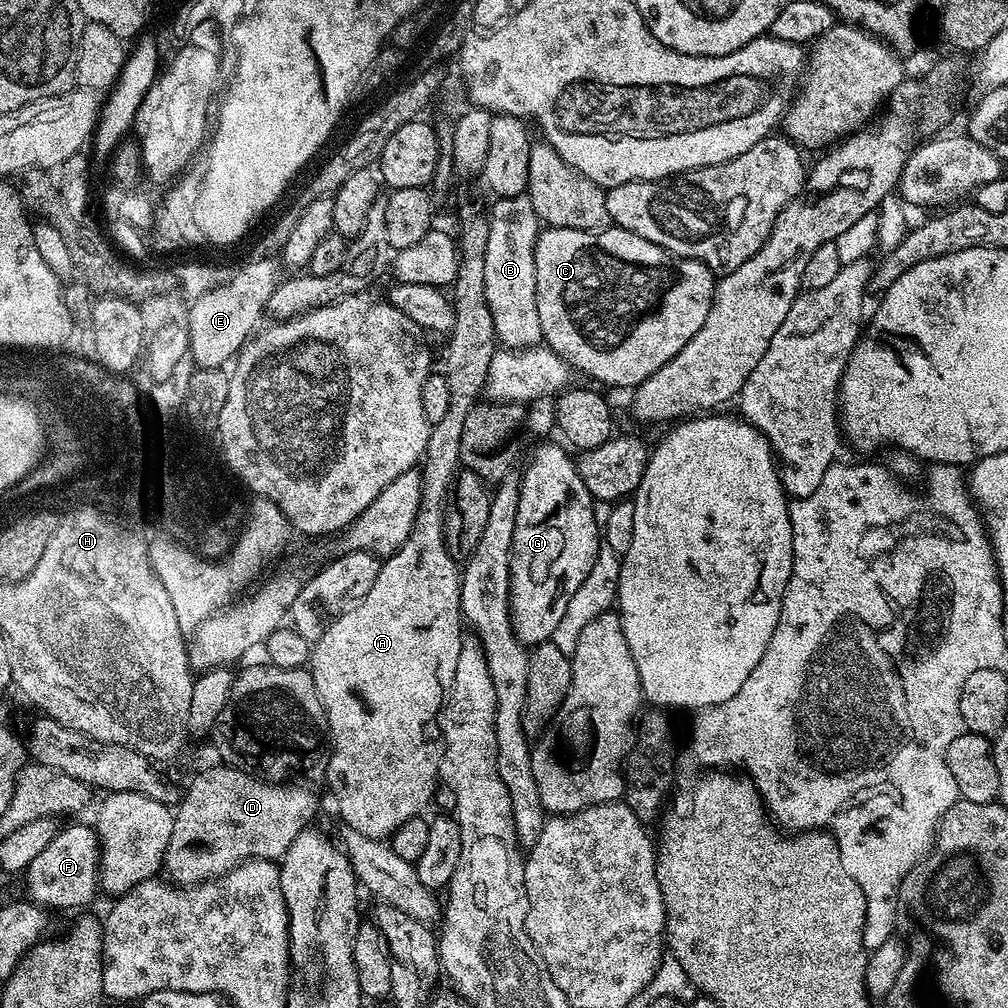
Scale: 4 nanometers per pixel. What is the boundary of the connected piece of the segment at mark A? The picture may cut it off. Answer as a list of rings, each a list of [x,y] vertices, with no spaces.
[[[464,204],[460,208],[460,236],[458,235],[458,251],[460,254],[460,265],[456,275],[456,283],[450,288],[450,301],[453,312],[453,326],[447,333],[448,339],[448,357],[442,365],[446,373],[446,383],[450,385],[450,410],[446,410],[442,422],[431,425],[428,433],[428,445],[422,457],[422,471],[420,472],[420,481],[422,482],[422,498],[418,506],[416,521],[412,527],[412,533],[406,542],[396,553],[387,557],[381,563],[378,570],[378,578],[374,578],[374,586],[370,586],[370,594],[362,598],[353,608],[347,608],[340,613],[335,620],[329,624],[328,629],[322,634],[322,638],[315,641],[314,647],[310,652],[310,671],[314,678],[314,686],[318,690],[318,698],[324,707],[324,713],[328,716],[328,736],[330,737],[330,755],[328,757],[328,771],[326,773],[326,784],[332,787],[332,792],[336,795],[336,804],[340,807],[341,821],[345,825],[358,830],[367,838],[374,840],[387,841],[410,818],[421,815],[425,810],[424,807],[433,803],[433,796],[438,787],[438,777],[440,775],[440,759],[444,756],[444,742],[440,731],[440,717],[444,710],[444,701],[446,699],[446,690],[451,689],[454,682],[454,670],[458,666],[462,639],[460,640],[460,624],[462,626],[462,615],[460,611],[460,587],[461,587],[461,569],[458,562],[448,552],[448,547],[444,541],[444,499],[448,496],[448,488],[452,485],[452,477],[456,475],[461,467],[460,463],[460,439],[462,438],[462,426],[466,426],[466,418],[470,414],[472,405],[481,399],[484,392],[484,383],[490,370],[490,362],[494,354],[498,351],[498,341],[496,331],[494,330],[494,318],[488,309],[486,302],[486,282],[484,281],[484,271],[486,270],[486,238],[488,237],[488,216],[480,213],[480,208],[476,204]]]

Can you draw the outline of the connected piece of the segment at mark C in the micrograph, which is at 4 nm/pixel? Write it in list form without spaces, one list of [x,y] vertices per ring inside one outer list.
[[[615,226],[606,227],[601,232],[545,227],[534,246],[534,266],[536,267],[538,322],[542,326],[543,343],[557,352],[577,373],[585,372],[590,379],[597,380],[597,382],[592,381],[597,385],[609,384],[612,388],[628,388],[627,390],[635,389],[637,384],[650,378],[650,374],[666,366],[666,362],[670,362],[670,358],[674,358],[678,350],[682,350],[682,346],[686,346],[686,342],[690,342],[690,338],[694,338],[694,334],[702,330],[702,322],[706,322],[706,314],[710,314],[712,293],[716,291],[717,286],[714,274],[702,262],[676,256],[654,242],[646,242],[646,238],[638,238],[638,234],[630,230]]]

